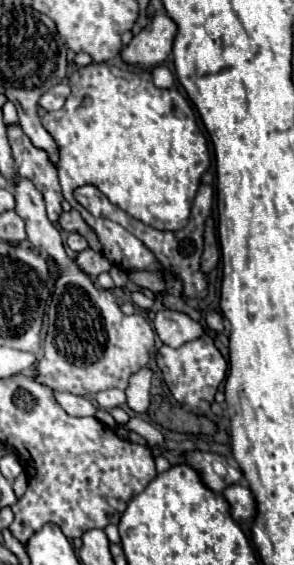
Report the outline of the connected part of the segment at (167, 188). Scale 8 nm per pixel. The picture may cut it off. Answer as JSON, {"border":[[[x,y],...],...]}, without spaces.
{"border":[[[93,62],[89,66],[77,68],[69,78],[71,94],[61,110],[47,112],[41,120],[43,128],[55,138],[59,146],[59,180],[63,186],[65,200],[81,212],[85,222],[95,230],[99,242],[103,246],[103,253],[113,266],[123,266],[119,270],[133,272],[133,270],[151,270],[163,272],[165,268],[153,256],[153,252],[139,242],[131,232],[127,232],[117,222],[105,220],[103,217],[91,216],[75,198],[73,190],[85,184],[99,188],[115,206],[125,210],[129,216],[159,228],[159,230],[181,230],[189,222],[189,212],[197,188],[201,184],[201,176],[211,164],[209,146],[195,122],[195,114],[187,102],[187,98],[177,88],[159,90],[149,70],[123,70],[119,66],[107,62]]]}

